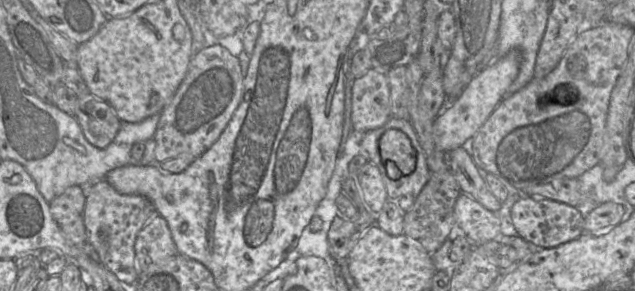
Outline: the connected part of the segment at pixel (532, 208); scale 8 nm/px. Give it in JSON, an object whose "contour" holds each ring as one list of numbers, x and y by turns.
{"contour":[[519,199,511,208,511,219,517,235,539,248,557,247,584,233,584,213,581,210,549,199]]}

